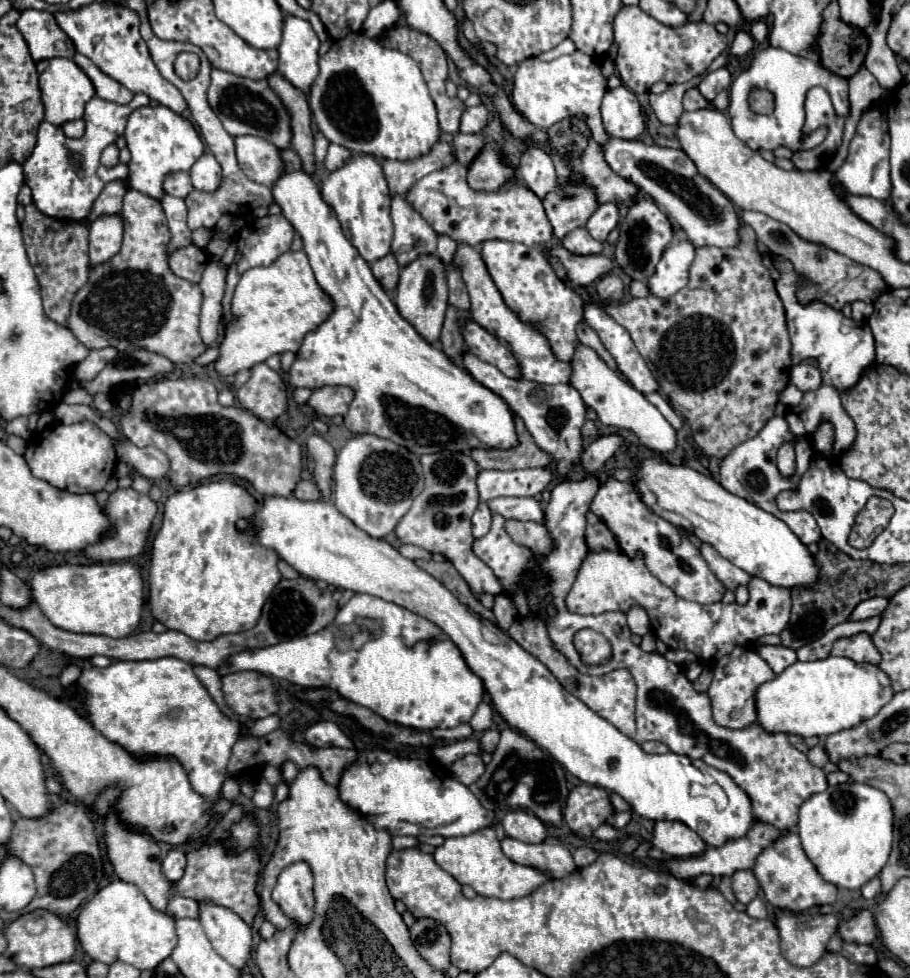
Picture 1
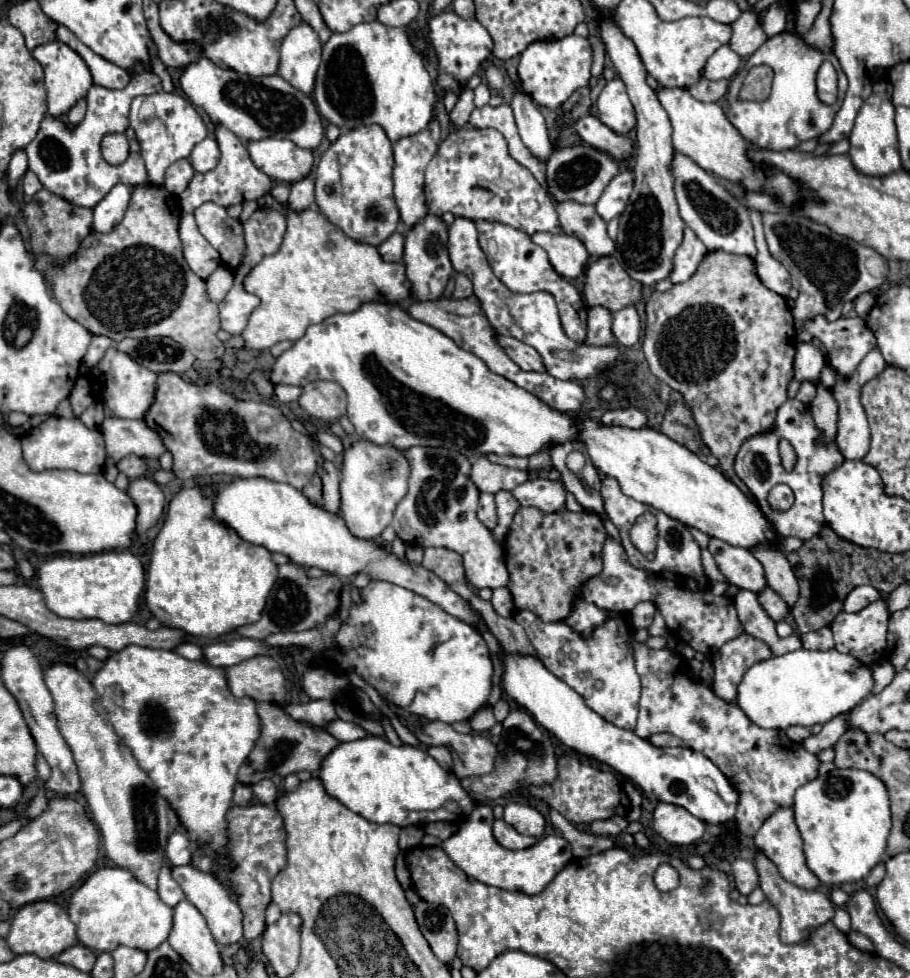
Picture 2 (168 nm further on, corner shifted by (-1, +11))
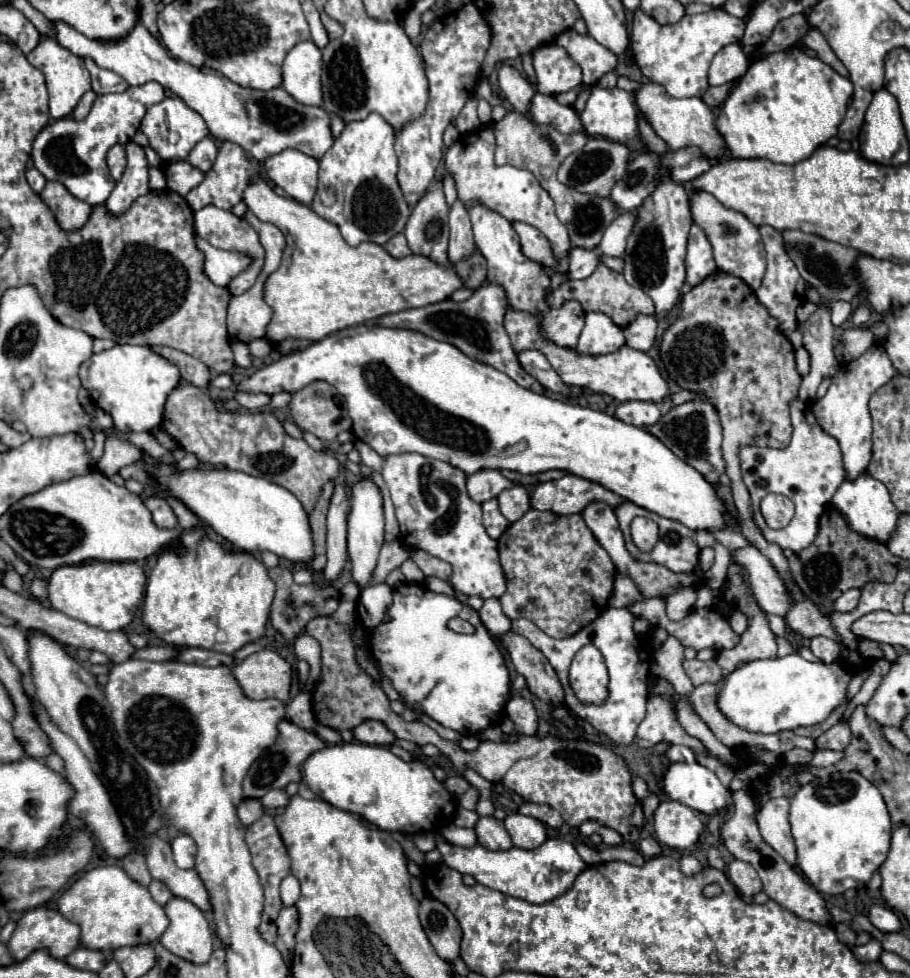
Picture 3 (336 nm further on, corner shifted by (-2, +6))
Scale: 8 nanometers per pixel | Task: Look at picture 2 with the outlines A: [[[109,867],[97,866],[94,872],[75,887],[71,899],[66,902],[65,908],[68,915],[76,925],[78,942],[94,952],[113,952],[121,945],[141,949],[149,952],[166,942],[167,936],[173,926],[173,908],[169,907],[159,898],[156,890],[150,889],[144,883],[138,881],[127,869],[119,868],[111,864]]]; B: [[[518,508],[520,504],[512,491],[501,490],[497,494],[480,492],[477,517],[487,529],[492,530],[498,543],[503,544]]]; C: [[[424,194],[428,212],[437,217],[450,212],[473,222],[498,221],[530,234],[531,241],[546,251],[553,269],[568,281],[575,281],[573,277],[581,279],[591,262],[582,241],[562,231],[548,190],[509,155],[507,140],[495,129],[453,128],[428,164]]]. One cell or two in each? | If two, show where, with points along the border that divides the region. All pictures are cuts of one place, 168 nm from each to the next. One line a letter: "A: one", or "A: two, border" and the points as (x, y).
A: one
B: two, border (494, 494), (493, 499), (497, 522), (491, 529)
C: two, border (563, 233), (556, 234), (537, 231), (530, 234)

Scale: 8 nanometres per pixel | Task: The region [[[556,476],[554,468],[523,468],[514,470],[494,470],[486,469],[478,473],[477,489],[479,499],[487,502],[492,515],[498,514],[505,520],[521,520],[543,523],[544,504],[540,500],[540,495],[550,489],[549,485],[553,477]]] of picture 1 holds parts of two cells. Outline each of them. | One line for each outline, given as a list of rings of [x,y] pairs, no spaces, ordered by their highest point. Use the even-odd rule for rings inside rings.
[[[552,467],[481,470],[477,478],[479,499],[487,502],[499,497],[540,498],[545,490],[550,489],[554,476],[556,473]]]
[[[499,497],[487,501],[492,515],[498,514],[505,520],[521,520],[543,523],[544,504],[535,497]]]

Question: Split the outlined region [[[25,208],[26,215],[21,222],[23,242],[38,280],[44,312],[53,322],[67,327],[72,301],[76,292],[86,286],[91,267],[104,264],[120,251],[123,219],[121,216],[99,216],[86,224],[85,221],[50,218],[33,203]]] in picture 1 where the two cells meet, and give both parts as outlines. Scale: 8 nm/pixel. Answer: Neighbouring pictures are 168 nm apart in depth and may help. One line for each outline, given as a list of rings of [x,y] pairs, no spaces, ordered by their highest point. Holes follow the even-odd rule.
[[[33,203],[25,208],[26,215],[21,222],[23,242],[38,280],[44,312],[53,322],[67,327],[74,296],[86,286],[90,275],[89,225],[85,221],[50,218]]]
[[[99,216],[89,223],[89,261],[91,267],[104,264],[120,251],[123,242],[121,216]]]

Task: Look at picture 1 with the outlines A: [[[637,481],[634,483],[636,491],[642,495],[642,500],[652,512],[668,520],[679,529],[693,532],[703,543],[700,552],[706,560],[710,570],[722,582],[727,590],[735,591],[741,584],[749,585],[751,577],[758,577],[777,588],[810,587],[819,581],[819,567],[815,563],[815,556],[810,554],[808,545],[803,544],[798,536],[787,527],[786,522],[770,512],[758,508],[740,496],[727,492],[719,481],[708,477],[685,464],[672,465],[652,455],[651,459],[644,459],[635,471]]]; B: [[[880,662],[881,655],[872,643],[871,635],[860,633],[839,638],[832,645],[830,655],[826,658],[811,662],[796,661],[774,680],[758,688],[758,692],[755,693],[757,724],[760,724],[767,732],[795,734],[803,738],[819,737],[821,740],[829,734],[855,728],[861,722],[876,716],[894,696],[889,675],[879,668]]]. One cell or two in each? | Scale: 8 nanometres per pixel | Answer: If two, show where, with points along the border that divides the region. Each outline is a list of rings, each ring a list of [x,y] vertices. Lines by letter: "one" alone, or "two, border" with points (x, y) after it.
A: two, border (703, 543), (709, 543), (726, 559), (743, 569), (750, 577)
B: two, border (830, 655), (849, 657), (853, 661), (870, 662), (878, 665)

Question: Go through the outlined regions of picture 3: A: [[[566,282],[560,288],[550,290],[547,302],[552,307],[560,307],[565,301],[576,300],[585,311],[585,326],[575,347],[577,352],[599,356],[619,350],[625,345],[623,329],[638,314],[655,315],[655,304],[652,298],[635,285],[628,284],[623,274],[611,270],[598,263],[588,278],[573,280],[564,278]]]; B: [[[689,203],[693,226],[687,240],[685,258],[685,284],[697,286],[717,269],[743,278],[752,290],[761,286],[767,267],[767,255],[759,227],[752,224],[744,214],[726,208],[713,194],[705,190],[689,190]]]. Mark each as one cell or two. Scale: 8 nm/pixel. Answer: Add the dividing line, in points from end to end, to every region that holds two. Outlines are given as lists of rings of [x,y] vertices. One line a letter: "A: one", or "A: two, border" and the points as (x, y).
A: two, border (585, 313), (590, 310), (605, 313), (622, 329)
B: two, border (693, 224), (705, 234), (711, 246), (712, 257), (717, 268)

